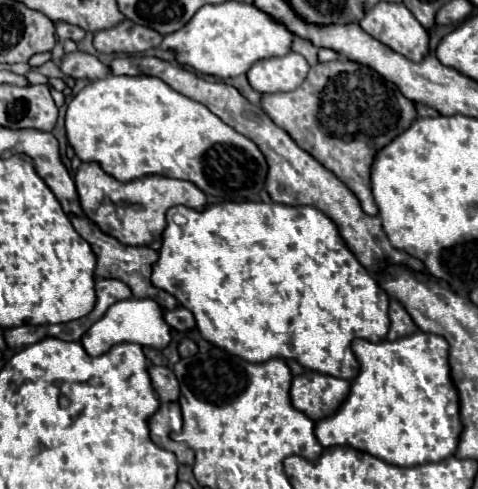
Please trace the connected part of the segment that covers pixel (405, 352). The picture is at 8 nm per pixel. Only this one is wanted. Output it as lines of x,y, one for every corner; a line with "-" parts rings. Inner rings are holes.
413,332
395,342
381,340
353,340
351,350
359,362
359,374
351,382
349,396
345,402
327,418
315,424
315,436
323,448
331,446
353,446
355,450
373,454
395,466
417,466
425,462
439,462
455,454
461,420
459,420
459,396
449,374
449,346
441,336

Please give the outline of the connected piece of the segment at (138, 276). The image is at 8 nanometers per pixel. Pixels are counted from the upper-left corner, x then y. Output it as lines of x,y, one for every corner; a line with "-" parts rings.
69,214
69,220
71,220
73,228
79,232
79,236
91,246
91,250
97,258
97,264
95,264
95,276
97,278
119,278
121,282
125,282
131,288
135,298
151,298
165,310
177,308
177,300
173,296
169,296
165,290
155,288
149,280
151,278
151,266
159,258
159,254
155,250
151,250
149,246
125,246
125,244
117,242
113,236
107,236
105,232
101,232
93,222
89,222
83,216

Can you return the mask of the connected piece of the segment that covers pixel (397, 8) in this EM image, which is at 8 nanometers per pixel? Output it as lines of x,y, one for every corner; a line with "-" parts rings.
379,2
365,12
359,26
379,42
385,42
391,50
413,58
413,62
419,62
429,52
429,34
405,4

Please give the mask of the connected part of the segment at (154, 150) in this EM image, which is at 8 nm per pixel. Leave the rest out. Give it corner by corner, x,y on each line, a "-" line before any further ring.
107,76
103,80
87,84
67,104
65,134
67,144
73,148
75,156
81,162
97,162
105,174
121,182
135,180
147,174
161,174
169,178
189,180
207,196
227,200
249,200
265,188
267,162
261,150
249,138
227,126
205,104
179,94
161,78

